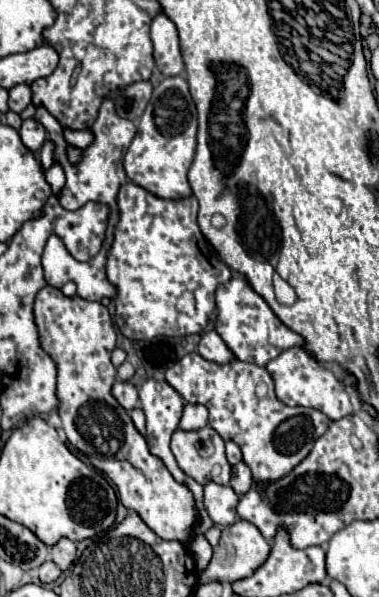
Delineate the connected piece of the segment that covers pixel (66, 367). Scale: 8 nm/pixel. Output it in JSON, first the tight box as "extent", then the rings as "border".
{"extent":[34,286,198,544],"border":[[[44,286],[34,302],[34,320],[40,334],[40,346],[54,360],[58,370],[58,388],[56,388],[56,396],[60,400],[58,412],[68,442],[74,448],[78,448],[82,454],[86,454],[94,468],[106,472],[106,476],[118,486],[120,502],[126,508],[138,512],[138,516],[146,522],[150,530],[154,530],[164,540],[178,540],[182,544],[190,542],[194,538],[194,528],[198,524],[198,510],[192,492],[184,484],[178,484],[172,478],[172,474],[168,472],[168,468],[162,464],[160,458],[148,452],[144,436],[134,428],[130,414],[118,404],[118,400],[114,400],[110,392],[116,380],[116,368],[110,360],[110,354],[116,348],[116,330],[108,314],[108,308],[102,306],[100,302],[82,300],[80,296],[68,298],[62,294],[62,290],[54,286]]]}

